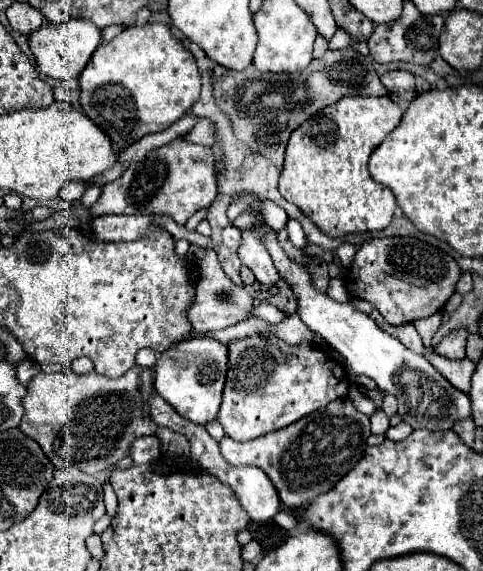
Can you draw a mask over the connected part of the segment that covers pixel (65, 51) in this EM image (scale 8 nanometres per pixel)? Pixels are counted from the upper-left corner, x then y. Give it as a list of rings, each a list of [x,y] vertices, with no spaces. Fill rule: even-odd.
[[[71,18],[61,24],[43,22],[41,28],[37,28],[29,36],[29,46],[31,46],[31,52],[37,60],[41,74],[57,78],[57,80],[77,78],[99,44],[101,44],[101,30],[83,18]]]

